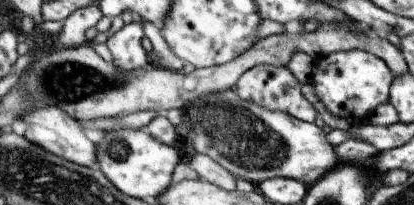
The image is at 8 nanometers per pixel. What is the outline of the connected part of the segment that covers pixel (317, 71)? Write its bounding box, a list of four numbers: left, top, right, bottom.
[309,50,394,125]

